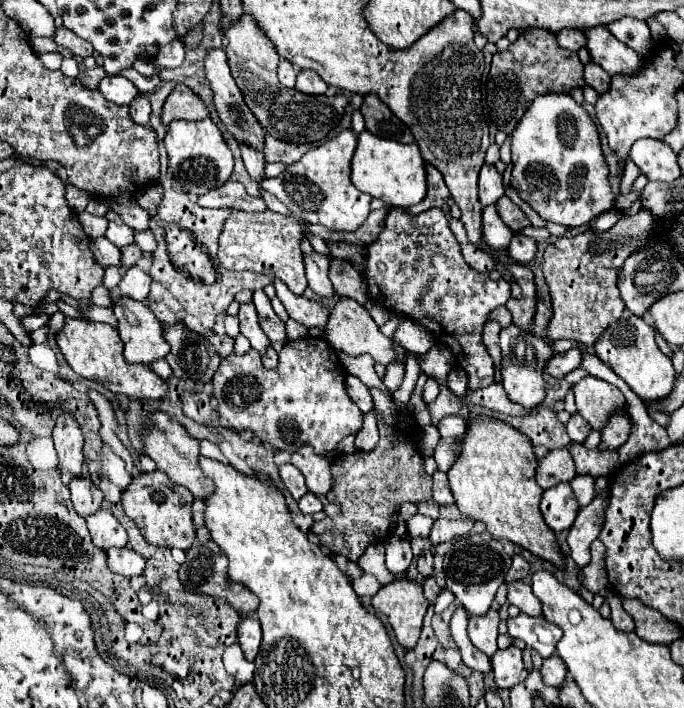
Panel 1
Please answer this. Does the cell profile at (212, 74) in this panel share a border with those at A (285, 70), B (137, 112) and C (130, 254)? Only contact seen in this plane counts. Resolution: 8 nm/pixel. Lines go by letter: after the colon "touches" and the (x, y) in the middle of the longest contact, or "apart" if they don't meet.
A: apart
B: apart
C: apart

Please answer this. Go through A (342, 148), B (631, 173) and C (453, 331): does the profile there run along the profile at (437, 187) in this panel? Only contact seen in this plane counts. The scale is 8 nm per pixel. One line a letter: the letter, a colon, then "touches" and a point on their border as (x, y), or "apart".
A: apart
B: apart
C: touches (422, 211)

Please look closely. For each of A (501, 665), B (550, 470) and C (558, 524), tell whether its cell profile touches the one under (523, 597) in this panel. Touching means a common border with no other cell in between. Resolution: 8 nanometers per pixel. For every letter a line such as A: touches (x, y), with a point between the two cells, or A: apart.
A: apart
B: apart
C: apart

